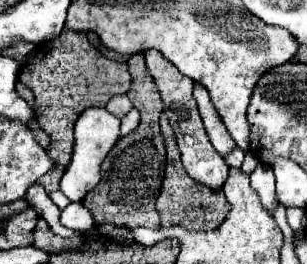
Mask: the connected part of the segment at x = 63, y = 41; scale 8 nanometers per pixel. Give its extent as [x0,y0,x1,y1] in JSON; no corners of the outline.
[20,29,130,193]

